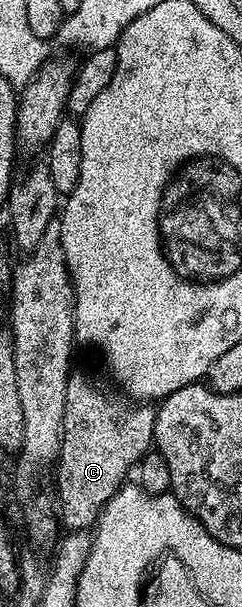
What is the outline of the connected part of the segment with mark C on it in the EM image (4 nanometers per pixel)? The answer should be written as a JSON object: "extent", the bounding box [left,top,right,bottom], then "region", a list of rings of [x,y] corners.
{"extent":[53,373,156,531],"region":[[[72,373],[67,377],[67,388],[65,389],[65,409],[63,410],[63,430],[61,432],[61,438],[59,440],[59,453],[57,456],[57,462],[53,467],[53,475],[55,471],[55,491],[53,490],[54,498],[57,500],[57,515],[61,520],[64,528],[71,531],[81,531],[90,528],[92,524],[99,518],[99,512],[109,500],[115,496],[115,492],[120,487],[124,486],[126,477],[128,478],[129,472],[134,468],[134,465],[142,455],[146,455],[148,451],[152,450],[153,440],[155,438],[155,412],[156,408],[151,405],[136,405],[134,402],[128,401],[126,398],[120,397],[118,394],[106,395],[101,388],[95,383],[90,383],[83,375],[78,373]]]}

